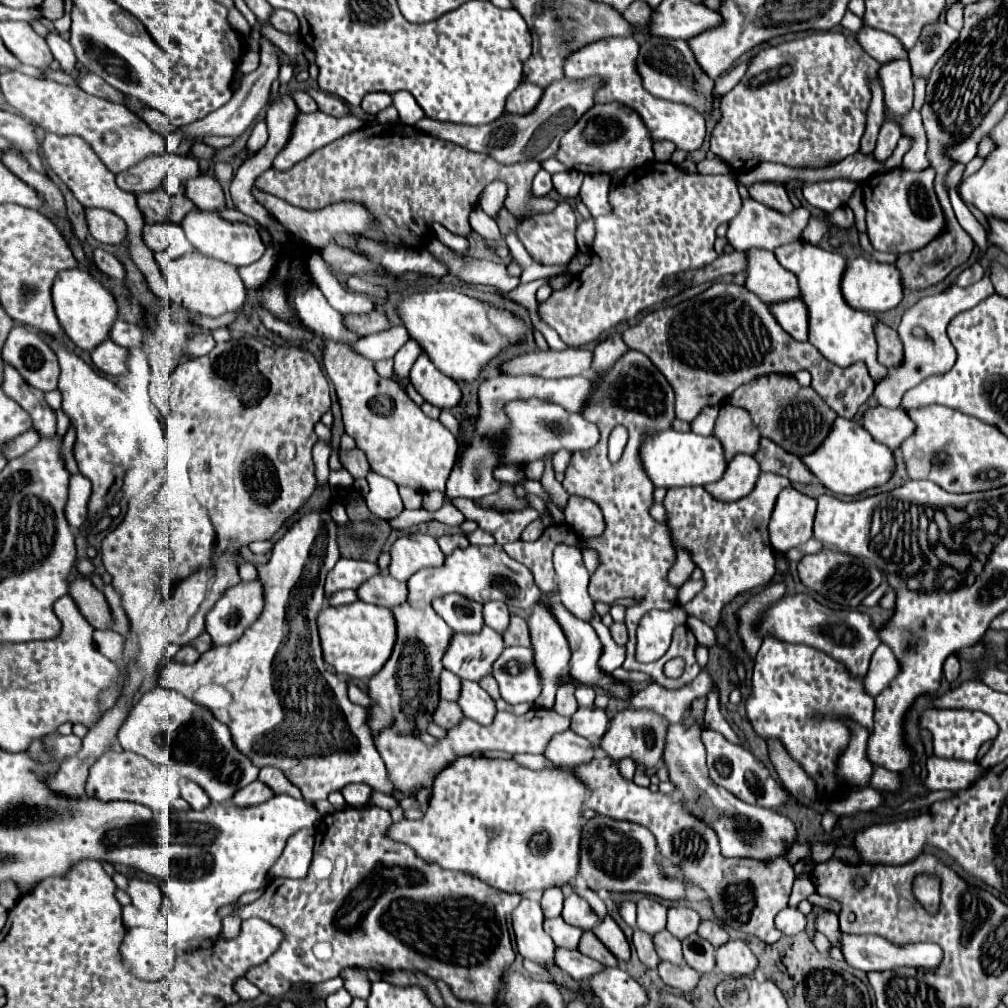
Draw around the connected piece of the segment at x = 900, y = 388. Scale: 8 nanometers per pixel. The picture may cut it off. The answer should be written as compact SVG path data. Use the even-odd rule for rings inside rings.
M984 273L984 277L980 281L976 281L974 285L966 287L966 289L960 289L960 287L952 287L948 289L946 293L940 293L940 295L928 295L928 297L922 297L914 307L910 307L902 321L900 321L900 327L898 327L898 335L904 343L904 353L906 353L906 363L898 369L888 369L888 379L878 383L876 389L874 389L874 397L876 401L882 405L882 407L888 407L888 409L896 409L900 407L900 399L902 395L916 387L924 379L932 377L933 375L942 375L954 365L956 361L956 349L952 347L950 339L948 339L948 333L946 333L946 327L950 323L950 319L960 313L960 311L966 311L974 305L978 305L982 299L990 297L994 293L994 285L990 281L990 273ZM916 329L922 329L922 335L916 335L914 331Z

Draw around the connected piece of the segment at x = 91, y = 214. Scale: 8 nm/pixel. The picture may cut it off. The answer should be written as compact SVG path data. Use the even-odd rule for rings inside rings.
M86 209L86 219L88 219L92 237L100 243L118 245L118 243L124 243L124 239L128 239L126 223L110 211Z

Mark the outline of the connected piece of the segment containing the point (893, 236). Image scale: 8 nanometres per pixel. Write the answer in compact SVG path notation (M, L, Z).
M904 167L876 173L864 183L864 205L866 205L866 233L876 251L886 253L908 253L922 249L930 239L942 233L946 221L942 207L934 193L932 167L922 171L910 171Z

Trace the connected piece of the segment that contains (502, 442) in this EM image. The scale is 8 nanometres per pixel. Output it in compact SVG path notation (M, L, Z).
M522 399L522 401L512 401L504 405L504 413L510 419L508 435L504 433L502 437L488 437L488 435L478 435L474 429L474 419L462 419L458 421L458 459L456 467L452 467L452 473L446 483L446 495L448 497L468 497L468 499L478 499L484 495L494 493L500 488L500 481L492 477L494 469L504 465L504 463L520 463L528 465L532 461L544 459L548 453L556 453L560 449L568 451L582 451L590 449L598 443L598 427L594 423L588 423L580 413L568 413L564 407L540 399Z

